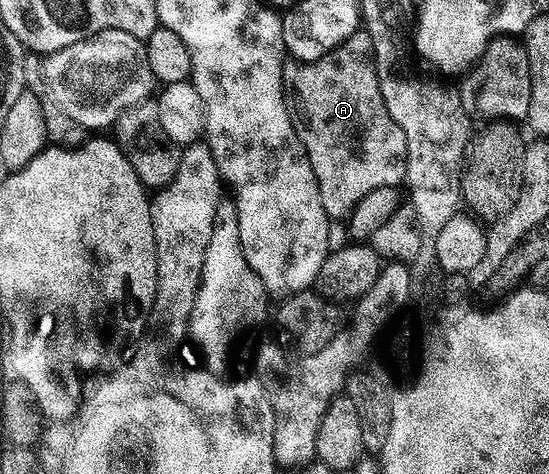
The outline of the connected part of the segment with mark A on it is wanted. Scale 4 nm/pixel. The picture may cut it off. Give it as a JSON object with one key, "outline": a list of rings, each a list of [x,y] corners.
{"outline":[[[365,31],[351,33],[340,45],[319,57],[317,61],[299,62],[288,59],[284,62],[284,92],[290,98],[292,125],[298,139],[310,159],[314,179],[318,183],[318,195],[322,195],[322,207],[329,219],[347,219],[352,209],[370,191],[387,185],[399,186],[407,171],[406,136],[402,128],[390,117],[379,90],[375,73],[374,47]]]}

